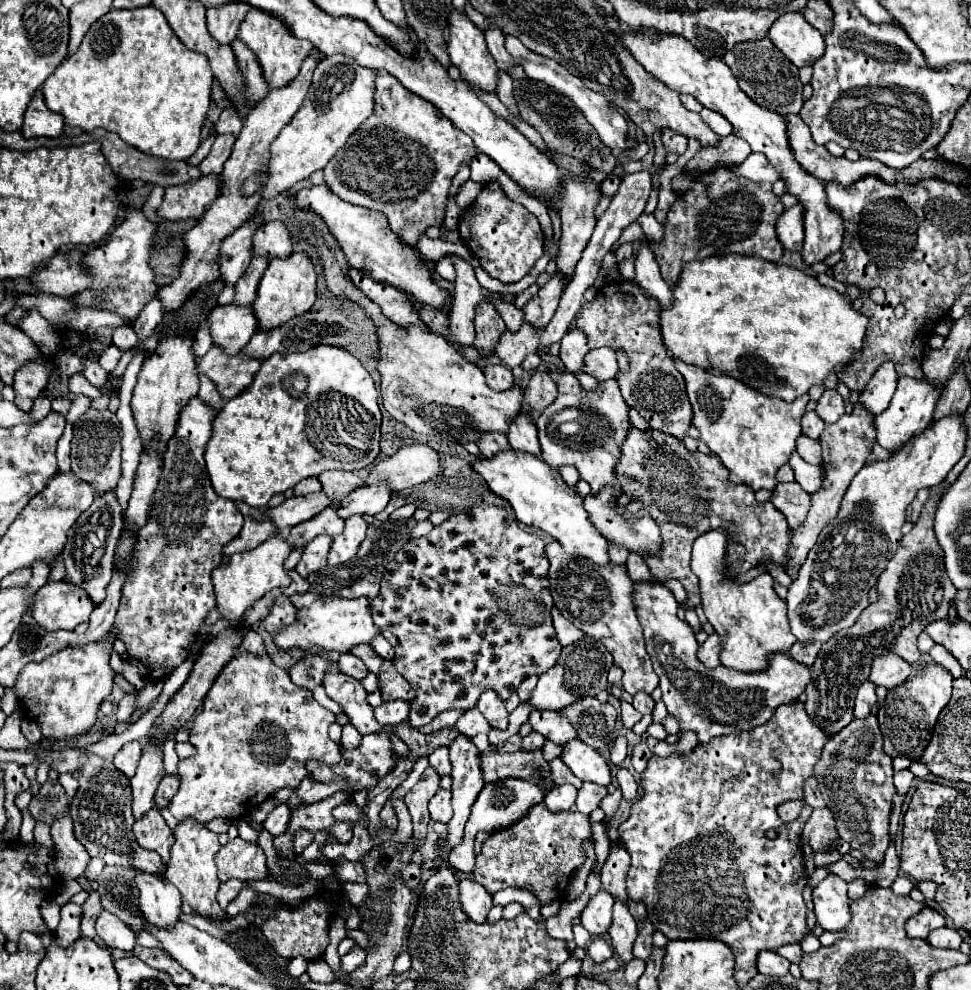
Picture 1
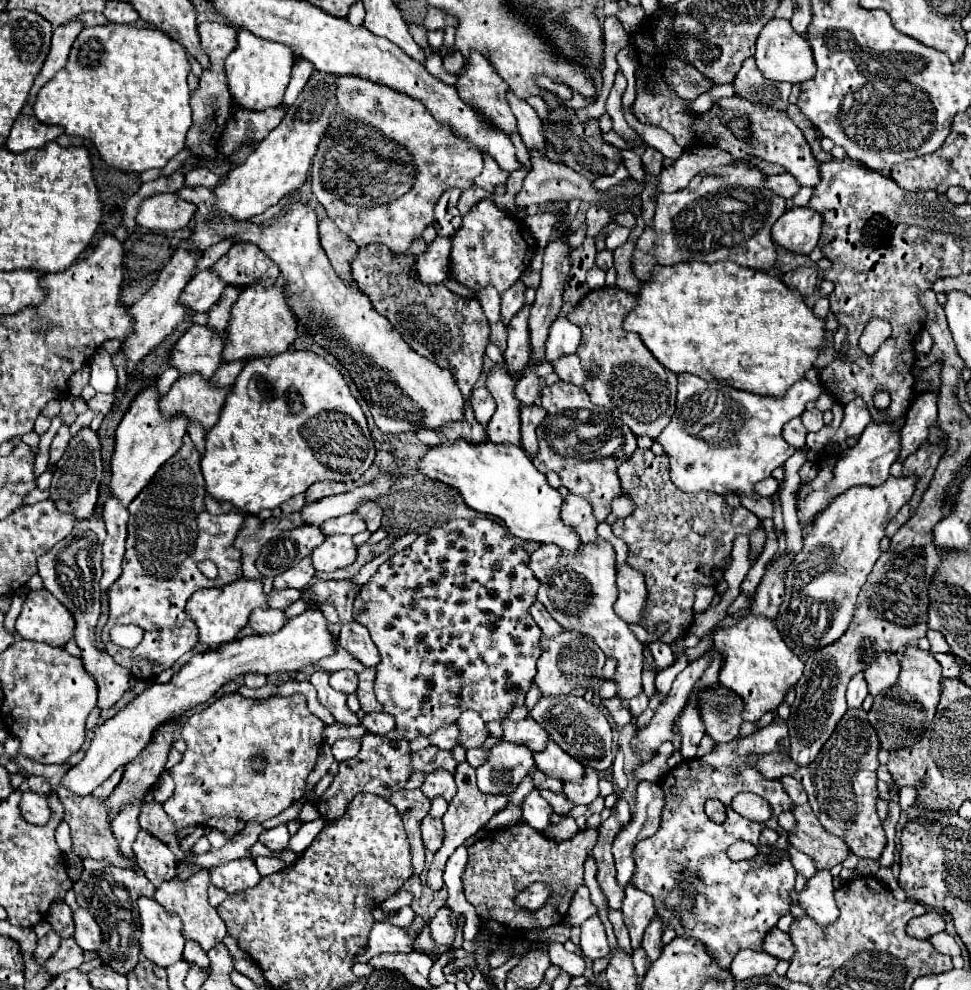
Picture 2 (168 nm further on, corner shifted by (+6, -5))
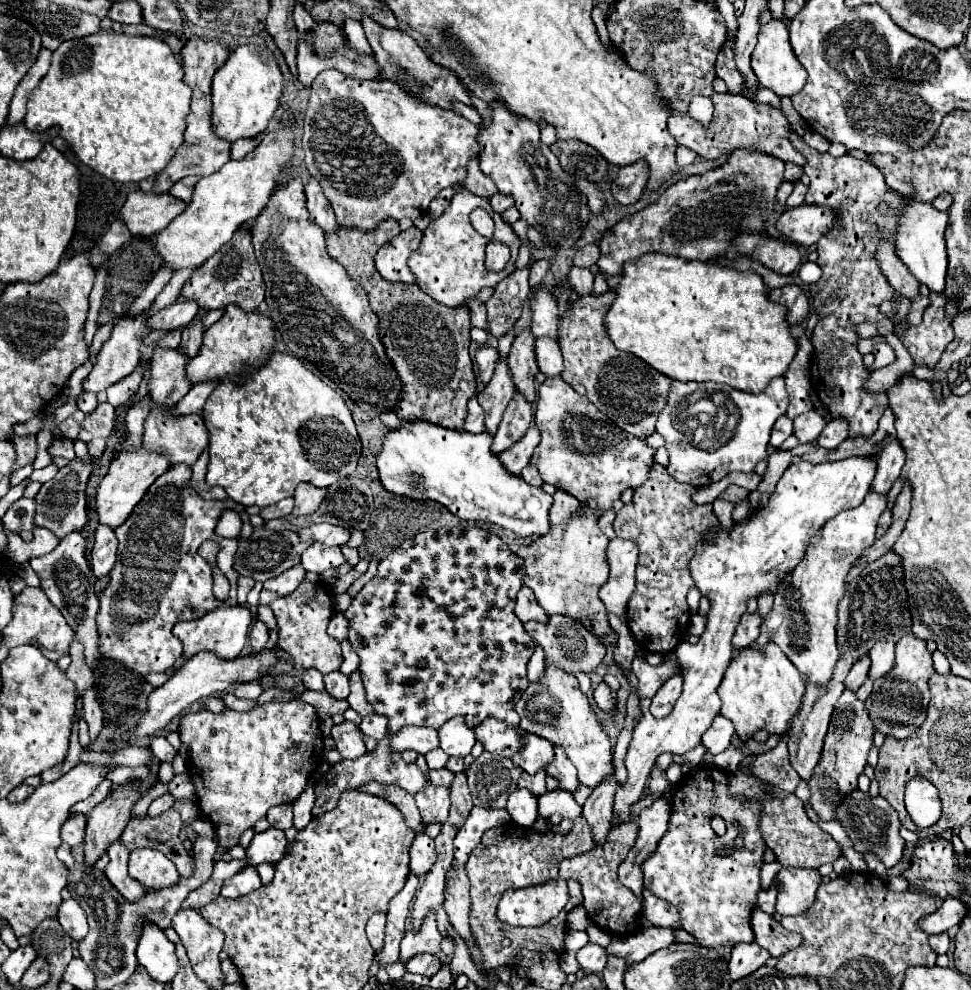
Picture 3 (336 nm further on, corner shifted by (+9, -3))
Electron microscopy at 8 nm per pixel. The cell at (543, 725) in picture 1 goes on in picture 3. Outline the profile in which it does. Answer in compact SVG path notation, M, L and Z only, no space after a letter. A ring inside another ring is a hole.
M485 719L473 731L475 731L475 739L483 743L483 749L493 755L513 757L515 749L519 749L521 729L511 729L503 721Z

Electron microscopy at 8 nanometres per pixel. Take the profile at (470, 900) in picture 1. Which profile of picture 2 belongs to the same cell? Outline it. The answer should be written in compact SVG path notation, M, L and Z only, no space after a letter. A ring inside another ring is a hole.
M444 905L444 907L438 909L438 913L434 915L434 919L428 923L428 927L432 931L432 939L440 945L440 951L434 953L434 955L430 955L432 959L436 959L440 953L444 953L444 947L450 945L454 941L456 933L458 933L458 927L454 927L450 923L450 915L452 915L452 909L448 905Z

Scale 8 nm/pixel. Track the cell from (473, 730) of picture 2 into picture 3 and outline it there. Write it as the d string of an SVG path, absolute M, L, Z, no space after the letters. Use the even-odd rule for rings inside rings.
M453 717L439 729L439 747L449 757L467 757L475 745L473 729L467 729L463 717Z

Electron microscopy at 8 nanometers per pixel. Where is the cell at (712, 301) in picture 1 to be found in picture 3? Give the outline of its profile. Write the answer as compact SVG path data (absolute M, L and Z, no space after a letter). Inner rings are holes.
M647 253L645 257L623 263L615 301L603 325L617 349L643 359L669 379L715 381L747 393L759 393L771 379L781 377L797 353L791 327L783 321L783 309L767 301L765 283L757 273L749 271L743 275L731 267L661 253Z

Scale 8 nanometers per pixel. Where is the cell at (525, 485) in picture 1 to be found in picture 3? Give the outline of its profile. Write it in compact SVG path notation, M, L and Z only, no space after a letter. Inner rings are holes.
M421 419L403 421L401 427L391 429L391 431L383 437L381 451L375 455L375 467L377 467L377 471L379 471L379 481L381 481L383 489L389 491L389 493L393 493L393 495L409 497L409 499L413 499L413 501L435 501L435 503L447 507L453 515L457 515L457 517L463 519L463 521L487 521L487 523L495 523L495 525L499 525L499 527L505 527L505 529L517 533L519 537L529 537L529 535L537 535L537 537L539 537L539 535L547 533L547 529L549 529L549 505L551 505L551 497L543 493L543 497L547 497L547 503L545 503L545 501L543 501L543 503L537 503L537 489L541 489L541 487L533 487L533 485L525 483L521 477L511 477L511 475L503 469L501 461L499 461L495 455L491 455L491 441L493 441L493 439L491 439L487 433L471 435L471 433L465 433L465 431L451 431L451 429L445 429L445 427L441 427L441 425L429 423L429 421L421 421Z

